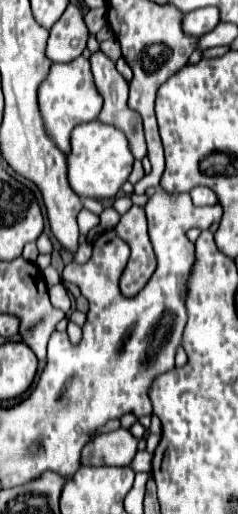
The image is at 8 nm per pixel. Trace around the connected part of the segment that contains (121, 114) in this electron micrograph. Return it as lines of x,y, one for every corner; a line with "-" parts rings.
103,50
93,52
89,60
91,60
93,76
95,76
95,86
97,86
97,90
101,92
101,96
105,100
103,110
99,114
99,120
121,128
125,132
125,136
129,138
135,160
143,160
147,150
145,150
141,116
127,108
129,84
117,72
115,62

